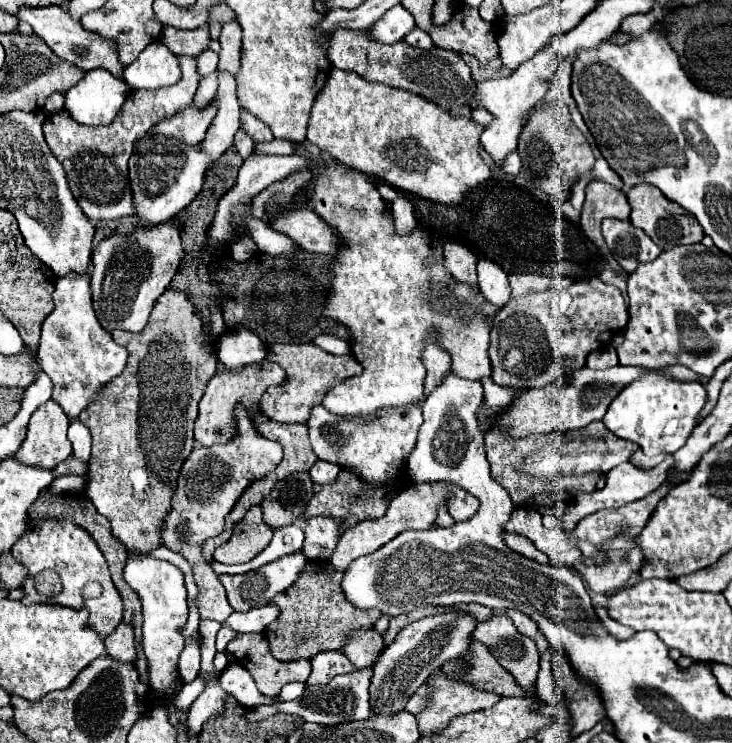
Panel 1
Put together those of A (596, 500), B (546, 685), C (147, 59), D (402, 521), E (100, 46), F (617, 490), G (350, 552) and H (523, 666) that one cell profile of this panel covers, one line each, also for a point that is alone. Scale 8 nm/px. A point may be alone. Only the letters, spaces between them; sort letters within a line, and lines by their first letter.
A F
B
C
D G
E
H

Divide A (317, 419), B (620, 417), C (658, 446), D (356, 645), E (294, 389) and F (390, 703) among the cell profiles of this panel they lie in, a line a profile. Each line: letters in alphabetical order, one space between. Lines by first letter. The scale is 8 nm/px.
A
B C
D
E
F

